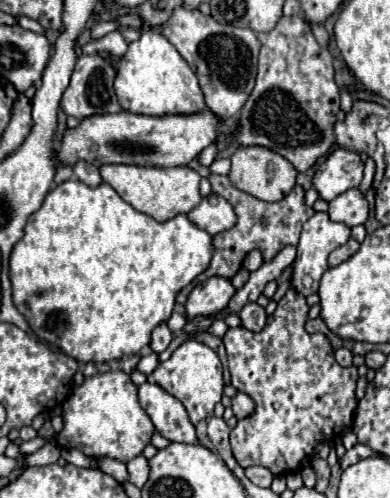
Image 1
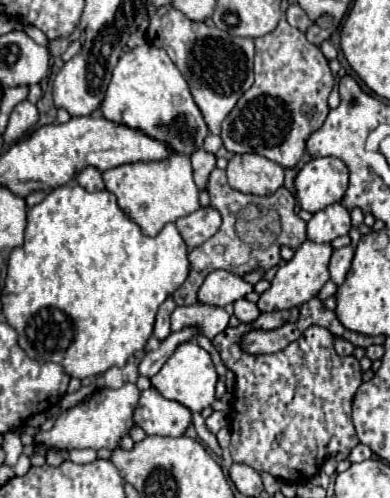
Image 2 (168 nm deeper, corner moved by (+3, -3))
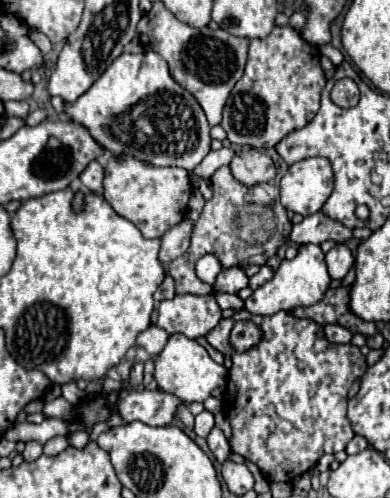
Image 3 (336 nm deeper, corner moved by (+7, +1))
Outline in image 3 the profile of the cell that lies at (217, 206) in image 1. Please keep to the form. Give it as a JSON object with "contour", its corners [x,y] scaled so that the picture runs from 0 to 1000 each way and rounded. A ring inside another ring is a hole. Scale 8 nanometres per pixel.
{"contour":[[[469,438],[459,450],[449,450],[444,458],[433,458],[418,478],[413,478],[413,506],[408,506],[408,522],[428,534],[438,522],[449,522],[454,514],[464,514],[485,490],[490,490],[490,470],[495,470],[495,454],[500,446],[490,438]]]}

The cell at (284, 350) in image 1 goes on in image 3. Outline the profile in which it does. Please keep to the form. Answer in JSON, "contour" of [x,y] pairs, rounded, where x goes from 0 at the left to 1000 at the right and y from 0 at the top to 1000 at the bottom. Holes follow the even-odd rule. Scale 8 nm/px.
{"contour":[[[628,622],[608,627],[587,643],[567,643],[531,675],[531,687],[577,715],[592,715],[597,735],[587,743],[587,771],[577,791],[577,831],[587,839],[597,876],[592,908],[628,916],[638,928],[659,932],[664,944],[690,956],[700,968],[746,968],[762,956],[808,940],[813,924],[828,912],[859,912],[885,904],[890,888],[910,876],[900,847],[890,839],[890,787],[915,755],[931,755],[941,743],[936,715],[905,691],[844,691],[833,683],[828,659],[803,643],[756,639],[741,627],[710,627],[700,635],[649,635]],[[603,643],[649,643],[674,663],[674,683],[659,699],[644,699],[628,711],[608,711],[587,695],[587,671]]]}

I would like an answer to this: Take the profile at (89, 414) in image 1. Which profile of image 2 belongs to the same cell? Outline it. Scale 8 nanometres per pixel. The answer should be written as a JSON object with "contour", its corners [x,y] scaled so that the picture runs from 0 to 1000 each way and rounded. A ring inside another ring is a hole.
{"contour":[[[315,771],[310,779],[264,779],[244,787],[223,807],[151,831],[141,843],[141,855],[121,867],[95,867],[90,871],[90,892],[121,896],[121,900],[156,900],[156,904],[182,904],[182,900],[279,900],[295,904],[305,896],[310,876],[331,867],[331,859],[346,855],[341,847],[341,823],[351,815],[351,803],[362,795],[362,783],[346,771]]]}

